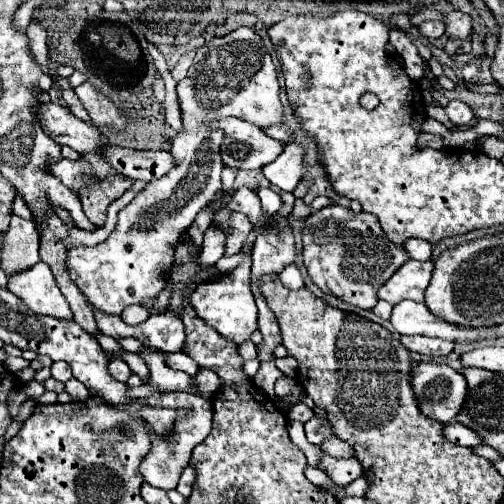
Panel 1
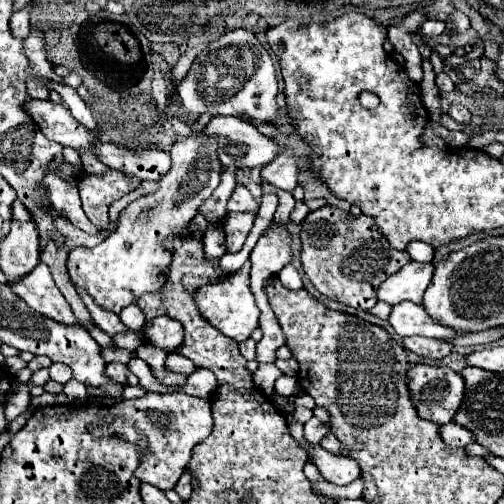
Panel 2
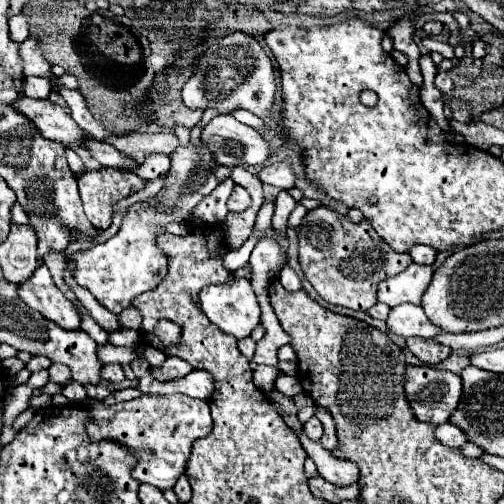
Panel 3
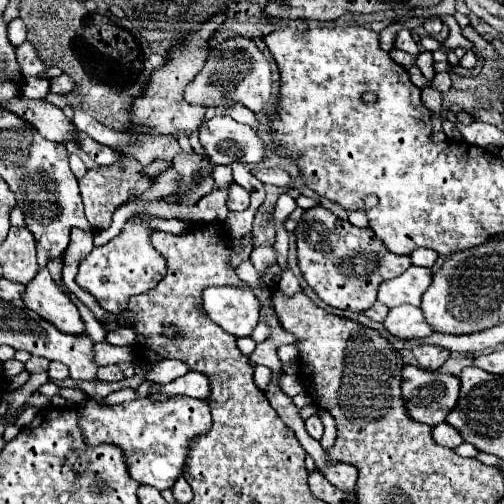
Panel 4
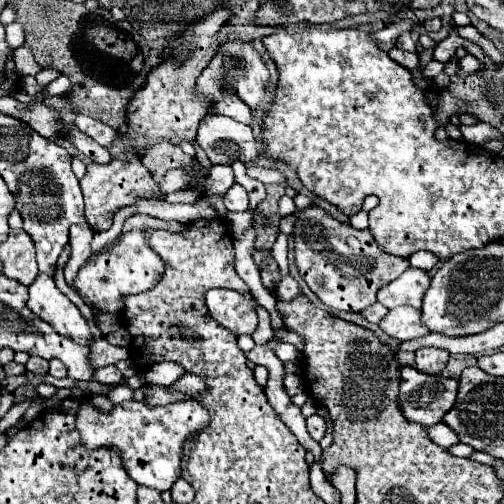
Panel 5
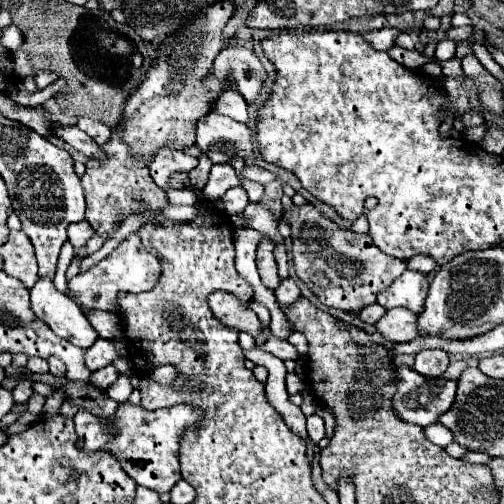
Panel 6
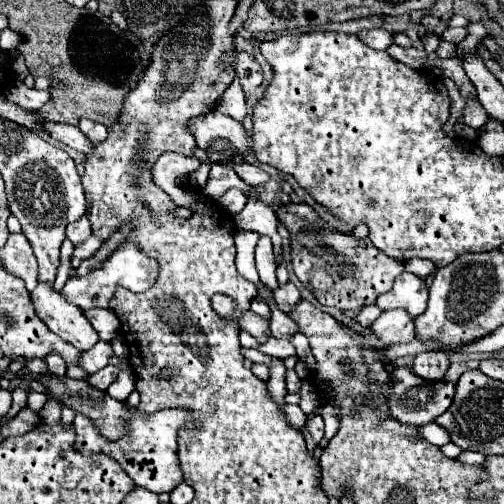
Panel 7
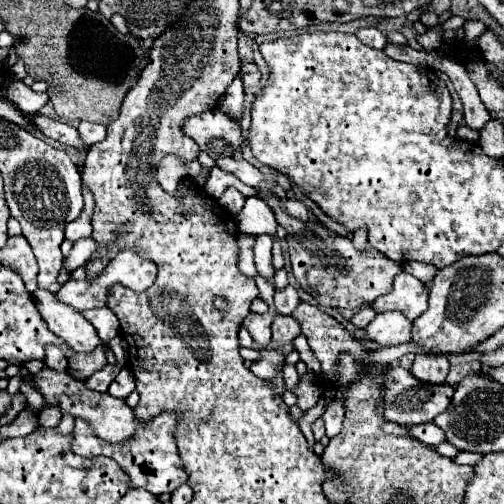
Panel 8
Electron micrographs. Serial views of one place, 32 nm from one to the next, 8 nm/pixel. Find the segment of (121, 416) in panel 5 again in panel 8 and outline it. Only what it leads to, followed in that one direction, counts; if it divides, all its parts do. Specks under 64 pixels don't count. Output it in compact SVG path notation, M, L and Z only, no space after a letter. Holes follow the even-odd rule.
M122 368L120 374L116 376L116 380L112 382L108 388L108 393L114 398L126 400L130 396L130 392L134 392L134 380L132 380L132 372L128 368ZM162 412L148 422L136 418L136 432L134 432L132 440L126 440L120 444L108 444L106 440L100 440L92 432L92 426L86 420L76 418L72 452L86 456L86 458L100 456L100 454L114 458L120 464L120 468L130 476L132 488L146 488L148 492L152 492L156 496L160 496L164 492L172 494L180 484L186 482L186 472L182 468L182 460L178 458L178 446L176 446L176 438L174 438L174 430L178 424L180 424L178 412Z

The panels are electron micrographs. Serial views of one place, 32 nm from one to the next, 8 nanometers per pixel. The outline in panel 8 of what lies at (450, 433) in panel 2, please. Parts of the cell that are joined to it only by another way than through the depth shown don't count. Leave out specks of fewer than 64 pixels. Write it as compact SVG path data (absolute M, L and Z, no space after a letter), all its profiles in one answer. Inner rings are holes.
M420 424L420 426L414 426L412 430L410 430L410 436L414 436L414 438L418 438L420 442L426 442L426 444L432 444L432 446L438 446L438 444L442 444L442 442L446 442L444 440L444 432L440 432L438 428L436 428L436 424Z

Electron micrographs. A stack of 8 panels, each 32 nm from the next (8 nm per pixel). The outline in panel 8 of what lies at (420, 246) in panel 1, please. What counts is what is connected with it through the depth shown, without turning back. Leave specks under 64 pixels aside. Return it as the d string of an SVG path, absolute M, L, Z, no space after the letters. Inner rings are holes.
M412 260L412 262L406 262L404 264L404 270L414 274L416 278L420 278L424 284L428 284L434 276L436 276L436 266L434 264L428 264L428 262L418 262L418 260Z

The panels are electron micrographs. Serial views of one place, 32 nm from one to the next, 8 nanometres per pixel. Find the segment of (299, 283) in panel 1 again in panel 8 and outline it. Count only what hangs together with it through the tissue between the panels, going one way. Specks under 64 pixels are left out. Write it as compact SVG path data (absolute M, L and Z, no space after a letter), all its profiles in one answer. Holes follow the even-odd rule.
M290 284L284 290L278 290L274 294L274 306L276 306L276 310L280 314L292 314L298 304L300 304L298 290L294 286L290 286Z

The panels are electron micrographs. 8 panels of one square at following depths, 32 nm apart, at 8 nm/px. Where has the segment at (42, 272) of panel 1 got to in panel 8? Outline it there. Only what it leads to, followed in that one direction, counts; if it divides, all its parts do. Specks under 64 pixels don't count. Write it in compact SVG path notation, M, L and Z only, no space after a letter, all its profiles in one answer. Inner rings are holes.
M38 288L32 298L48 328L76 352L92 352L92 348L100 344L94 326L76 312L76 308L60 302L56 294L46 292L46 288Z

